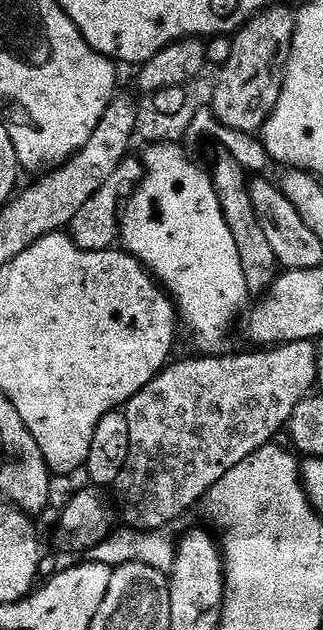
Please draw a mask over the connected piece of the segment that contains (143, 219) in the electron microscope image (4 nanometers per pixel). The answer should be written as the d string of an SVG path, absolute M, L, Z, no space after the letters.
M156 143L142 159L144 180L123 208L119 242L123 250L133 255L171 295L183 326L185 323L200 339L220 343L224 339L224 330L235 321L244 302L250 299L250 292L246 273L242 273L242 261L238 261L238 245L234 245L230 225L226 225L220 213L218 193L209 172L196 167L195 161L188 159L187 153L176 143Z

